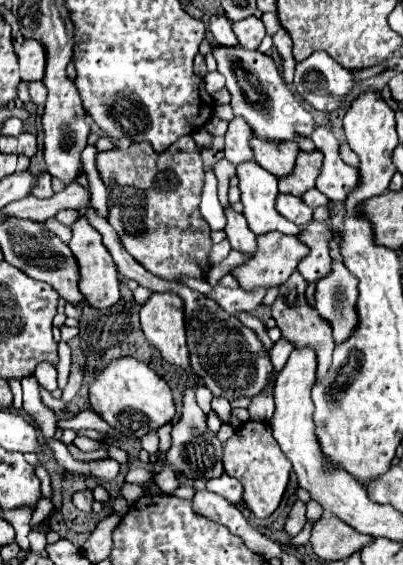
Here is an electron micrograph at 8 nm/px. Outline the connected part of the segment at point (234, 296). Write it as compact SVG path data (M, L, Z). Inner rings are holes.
M215 286L211 294L207 294L211 300L215 300L225 312L237 314L237 312L253 312L265 298L267 288L255 288L255 292L245 292L243 288L221 288Z

